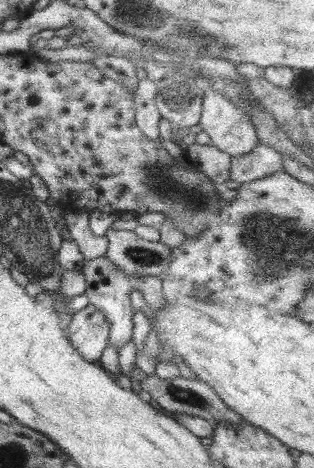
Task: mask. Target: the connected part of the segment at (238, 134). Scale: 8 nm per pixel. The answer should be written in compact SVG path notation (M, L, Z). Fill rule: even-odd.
M203 84L202 113L199 126L206 135L209 135L210 143L230 157L246 155L259 144L251 119L224 94L212 89L212 86L207 84Z

